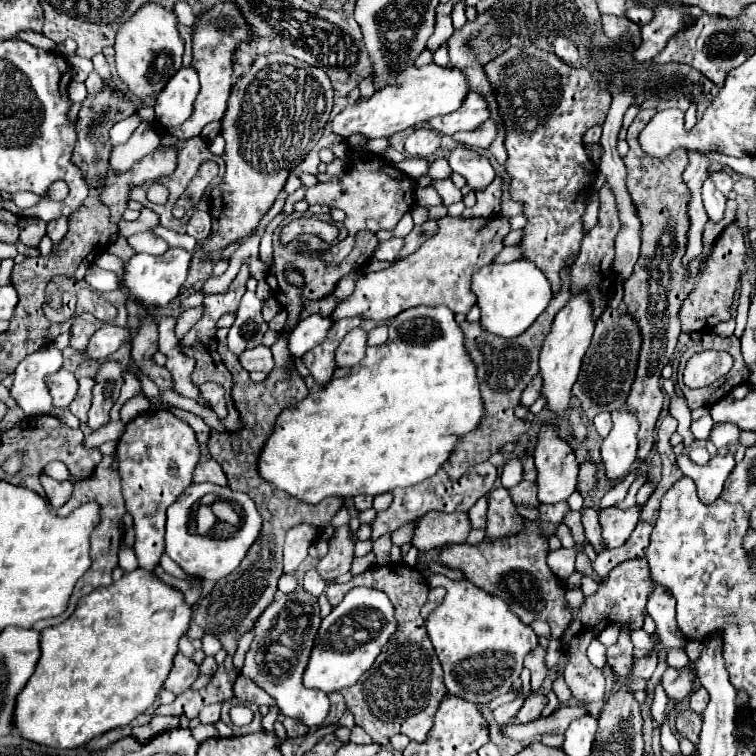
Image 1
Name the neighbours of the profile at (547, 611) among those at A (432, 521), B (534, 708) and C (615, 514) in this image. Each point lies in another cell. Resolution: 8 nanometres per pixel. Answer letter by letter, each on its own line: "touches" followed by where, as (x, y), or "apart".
A: touches (452, 543)
B: apart
C: apart

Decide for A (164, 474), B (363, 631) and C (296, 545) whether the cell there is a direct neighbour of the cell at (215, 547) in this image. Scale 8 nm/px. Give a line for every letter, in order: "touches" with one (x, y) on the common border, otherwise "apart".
A: touches (165, 517)
B: apart
C: apart

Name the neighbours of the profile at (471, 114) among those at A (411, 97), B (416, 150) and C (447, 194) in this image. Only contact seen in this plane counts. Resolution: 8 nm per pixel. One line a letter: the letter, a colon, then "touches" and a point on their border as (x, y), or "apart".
A: touches (450, 112)
B: touches (435, 130)
C: apart

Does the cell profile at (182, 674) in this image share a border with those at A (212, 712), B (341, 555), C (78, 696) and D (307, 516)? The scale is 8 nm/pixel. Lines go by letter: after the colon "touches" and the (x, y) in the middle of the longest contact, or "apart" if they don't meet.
A: apart
B: apart
C: touches (170, 670)
D: touches (184, 692)

